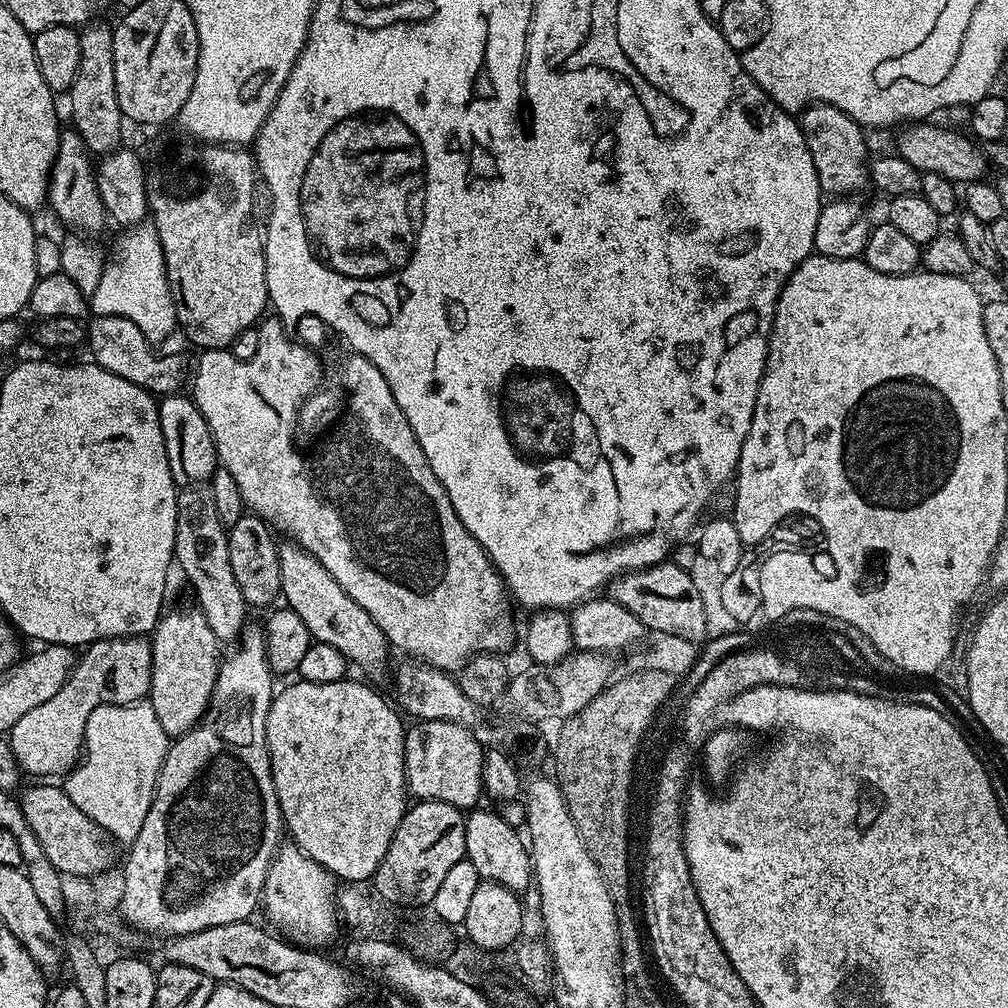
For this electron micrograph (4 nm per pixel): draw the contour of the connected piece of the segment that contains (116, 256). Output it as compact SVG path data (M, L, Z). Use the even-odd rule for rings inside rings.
M150 222L135 224L119 233L116 245L112 248L111 259L104 265L102 282L90 297L90 304L96 316L122 315L134 322L151 342L164 340L177 331L176 299L168 284L166 262L162 254L156 227Z

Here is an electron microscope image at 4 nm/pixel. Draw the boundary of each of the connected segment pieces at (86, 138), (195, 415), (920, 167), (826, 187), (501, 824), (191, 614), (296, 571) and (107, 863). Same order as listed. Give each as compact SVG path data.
M92 22L80 32L82 58L78 58L78 74L66 93L72 111L71 127L82 138L89 153L107 154L116 151L120 140L122 117L114 82L114 38L109 25Z
M165 395L158 404L158 422L162 426L162 438L166 442L166 462L170 462L170 474L177 486L200 486L211 481L218 461L214 438L206 418L192 401L191 395Z
M912 122L899 129L901 132L896 140L895 151L902 159L921 174L942 174L942 178L951 180L957 186L985 179L989 175L990 161L985 156L983 147L971 135L963 136L952 128L939 128L932 123L936 122Z
M817 101L800 114L798 123L814 161L821 191L828 196L852 196L869 185L866 140L863 127L832 104Z
M472 810L467 813L465 857L478 870L481 881L493 880L495 884L506 886L511 892L524 894L529 891L534 880L532 871L532 853L525 837L501 818L499 811L480 812Z
M191 607L165 611L150 636L152 685L147 699L154 714L158 714L158 722L162 722L162 730L170 738L179 738L204 719L222 659L222 645L214 630L210 630L210 622L206 622L199 607Z
M284 542L278 547L278 574L280 575L280 596L283 603L296 611L298 618L306 622L306 630L310 630L313 641L326 646L334 646L334 650L342 650L349 665L361 668L367 679L377 682L384 676L388 668L388 652L390 645L382 634L378 622L334 582L330 570L318 562L299 544Z
M36 782L33 788L25 787L24 796L19 797L20 805L24 811L26 822L30 822L30 830L42 842L42 850L46 850L46 858L55 866L57 872L66 874L84 875L87 878L100 876L117 863L117 841L112 839L106 829L98 826L70 798L65 794L63 787L52 782Z

